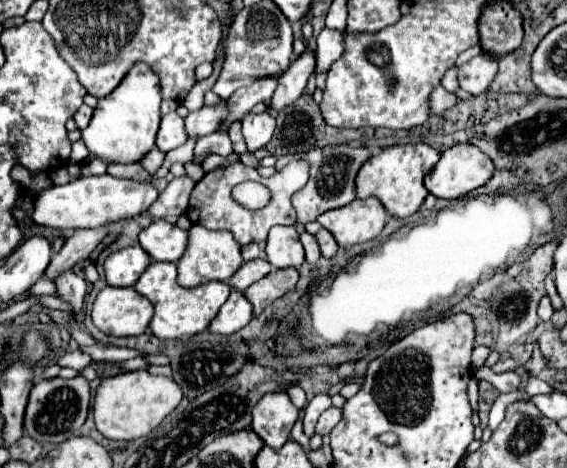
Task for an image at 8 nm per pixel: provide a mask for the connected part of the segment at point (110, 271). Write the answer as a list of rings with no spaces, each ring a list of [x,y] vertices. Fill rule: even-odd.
[[[142,246],[122,248],[106,258],[106,280],[110,286],[134,286],[150,262],[152,258]]]

